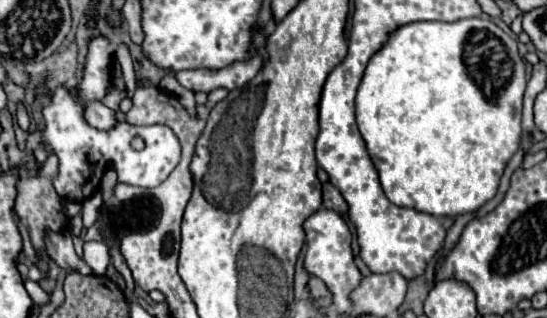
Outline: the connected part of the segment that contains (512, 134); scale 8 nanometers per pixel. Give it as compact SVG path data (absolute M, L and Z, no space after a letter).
M471 17L453 23L419 21L397 27L371 57L357 91L357 127L387 199L437 217L477 211L499 187L511 155L521 143L521 105L527 85L517 41L493 21Z

